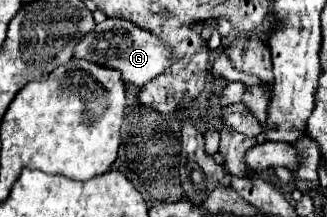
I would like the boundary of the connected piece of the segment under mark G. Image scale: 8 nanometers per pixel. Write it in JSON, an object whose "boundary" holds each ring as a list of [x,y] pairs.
{"boundary":[[[107,18],[105,22],[97,24],[75,46],[73,58],[81,58],[99,66],[119,70],[123,82],[135,84],[135,86],[147,84],[157,74],[161,74],[167,68],[167,64],[171,64],[171,56],[167,56],[167,48],[163,48],[163,42],[159,40],[159,36],[151,36],[151,32],[143,32],[141,28],[135,28],[135,24],[123,18]]]}

